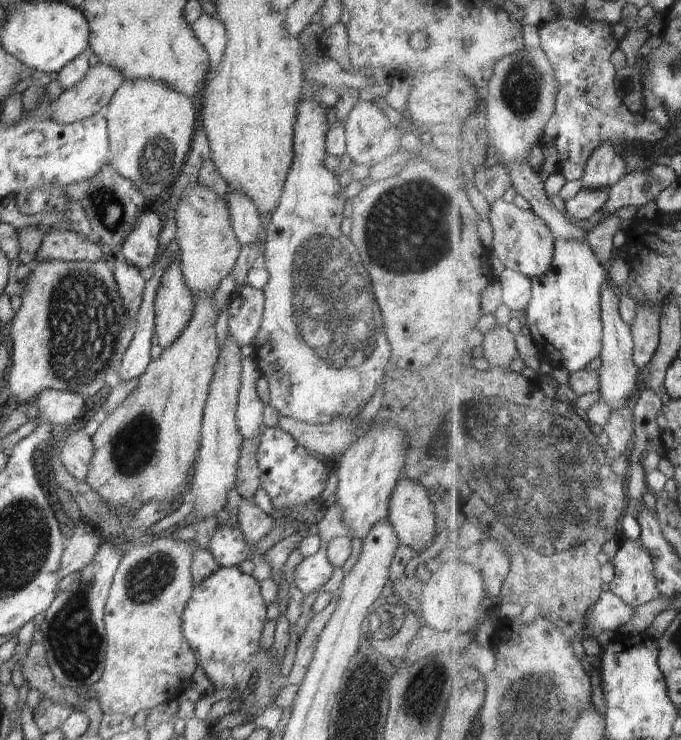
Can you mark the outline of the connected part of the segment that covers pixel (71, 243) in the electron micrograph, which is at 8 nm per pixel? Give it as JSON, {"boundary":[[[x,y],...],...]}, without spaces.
{"boundary":[[[68,230],[44,233],[43,242],[34,262],[98,262],[105,259],[98,243]]]}

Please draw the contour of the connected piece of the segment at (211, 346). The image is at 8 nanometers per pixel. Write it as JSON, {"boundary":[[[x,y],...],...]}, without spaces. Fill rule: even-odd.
{"boundary":[[[198,294],[193,298],[194,312],[186,328],[180,332],[176,342],[162,350],[162,354],[151,360],[146,371],[138,377],[139,383],[106,420],[100,424],[92,437],[94,454],[85,478],[86,484],[100,496],[105,505],[127,506],[133,498],[139,499],[142,506],[150,500],[176,502],[180,496],[180,506],[185,499],[188,470],[195,464],[201,440],[201,426],[204,408],[208,400],[215,366],[219,358],[219,345],[216,341],[218,310],[213,294]]]}

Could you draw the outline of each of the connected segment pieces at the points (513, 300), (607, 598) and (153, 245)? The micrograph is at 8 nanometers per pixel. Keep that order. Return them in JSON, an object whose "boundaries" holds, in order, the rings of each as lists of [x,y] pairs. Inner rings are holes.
{"boundaries":[[[[506,269],[500,277],[504,304],[514,315],[527,310],[532,302],[532,278],[515,269]]],[[[613,591],[606,592],[588,614],[588,630],[590,636],[598,638],[598,634],[604,630],[618,631],[618,628],[628,624],[637,608],[628,604],[624,598]]],[[[146,207],[145,211],[138,216],[136,228],[126,236],[122,244],[122,254],[126,263],[140,272],[154,262],[159,248],[160,232],[163,228],[162,218],[149,209]]]]}

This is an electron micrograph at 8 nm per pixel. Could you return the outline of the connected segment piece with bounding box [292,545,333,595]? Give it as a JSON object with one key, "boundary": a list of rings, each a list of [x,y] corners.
{"boundary":[[[326,545],[315,555],[304,560],[294,568],[293,583],[304,595],[322,590],[333,576],[332,564],[327,560]]]}

